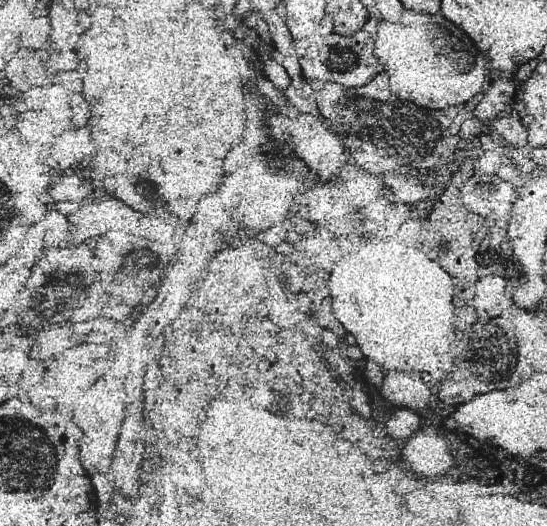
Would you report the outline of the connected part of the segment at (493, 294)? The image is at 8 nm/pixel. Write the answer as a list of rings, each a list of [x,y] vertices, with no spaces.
[[[482,275],[476,283],[476,297],[474,297],[474,311],[476,315],[498,317],[508,311],[512,305],[512,295],[506,289],[506,283],[500,277]]]

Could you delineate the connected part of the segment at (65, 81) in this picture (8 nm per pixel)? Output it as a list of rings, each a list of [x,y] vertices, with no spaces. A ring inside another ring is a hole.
[[[60,71],[58,73],[58,83],[70,91],[80,91],[82,89],[82,79],[76,71]]]

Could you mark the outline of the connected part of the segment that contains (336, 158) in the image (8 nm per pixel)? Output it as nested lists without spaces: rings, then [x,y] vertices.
[[[302,117],[290,125],[290,139],[294,153],[322,181],[331,180],[347,164],[341,142],[312,117]]]

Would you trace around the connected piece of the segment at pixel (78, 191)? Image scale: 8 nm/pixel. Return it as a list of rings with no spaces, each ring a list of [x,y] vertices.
[[[70,172],[65,174],[64,177],[60,177],[58,183],[52,185],[50,199],[54,203],[58,203],[58,201],[74,201],[76,203],[76,201],[84,201],[90,190],[91,188],[84,180]]]

